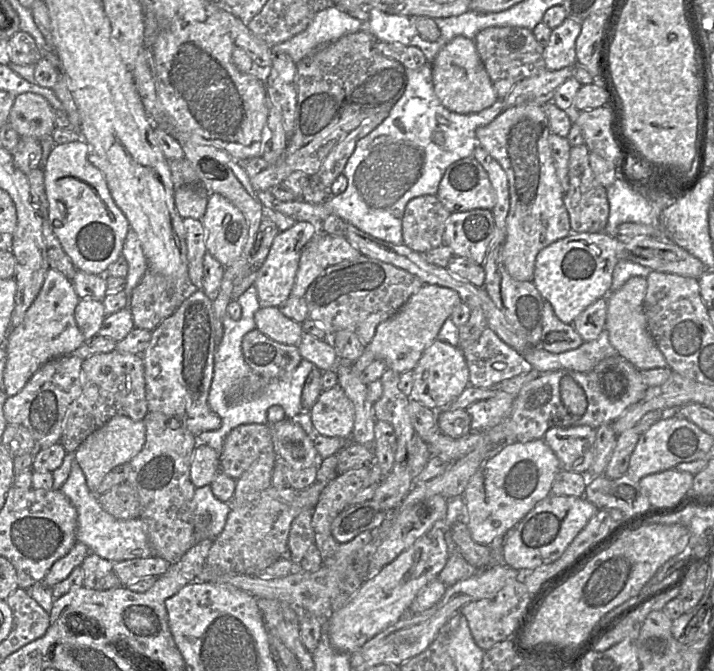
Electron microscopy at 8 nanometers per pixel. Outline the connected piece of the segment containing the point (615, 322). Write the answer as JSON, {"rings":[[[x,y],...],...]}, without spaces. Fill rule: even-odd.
{"rings":[[[634,276],[620,289],[610,292],[606,297],[607,315],[605,329],[608,332],[609,341],[617,354],[639,371],[668,367],[664,355],[648,331],[643,307],[646,290],[646,278]]]}

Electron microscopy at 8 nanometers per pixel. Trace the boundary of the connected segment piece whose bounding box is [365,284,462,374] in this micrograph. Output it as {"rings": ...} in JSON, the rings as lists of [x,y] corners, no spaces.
{"rings":[[[423,284],[393,316],[377,326],[373,339],[365,349],[399,374],[412,371],[425,349],[437,338],[443,323],[461,302],[457,292],[450,288]]]}

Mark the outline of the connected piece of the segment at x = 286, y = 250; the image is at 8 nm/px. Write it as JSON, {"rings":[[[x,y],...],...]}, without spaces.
{"rings":[[[300,221],[276,235],[253,283],[260,307],[278,307],[291,296],[302,251],[318,230],[318,226],[314,224]]]}

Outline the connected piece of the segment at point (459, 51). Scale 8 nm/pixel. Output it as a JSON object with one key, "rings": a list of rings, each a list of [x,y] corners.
{"rings":[[[457,36],[443,46],[431,63],[434,91],[440,103],[457,114],[478,113],[497,100],[497,94],[474,40]]]}

